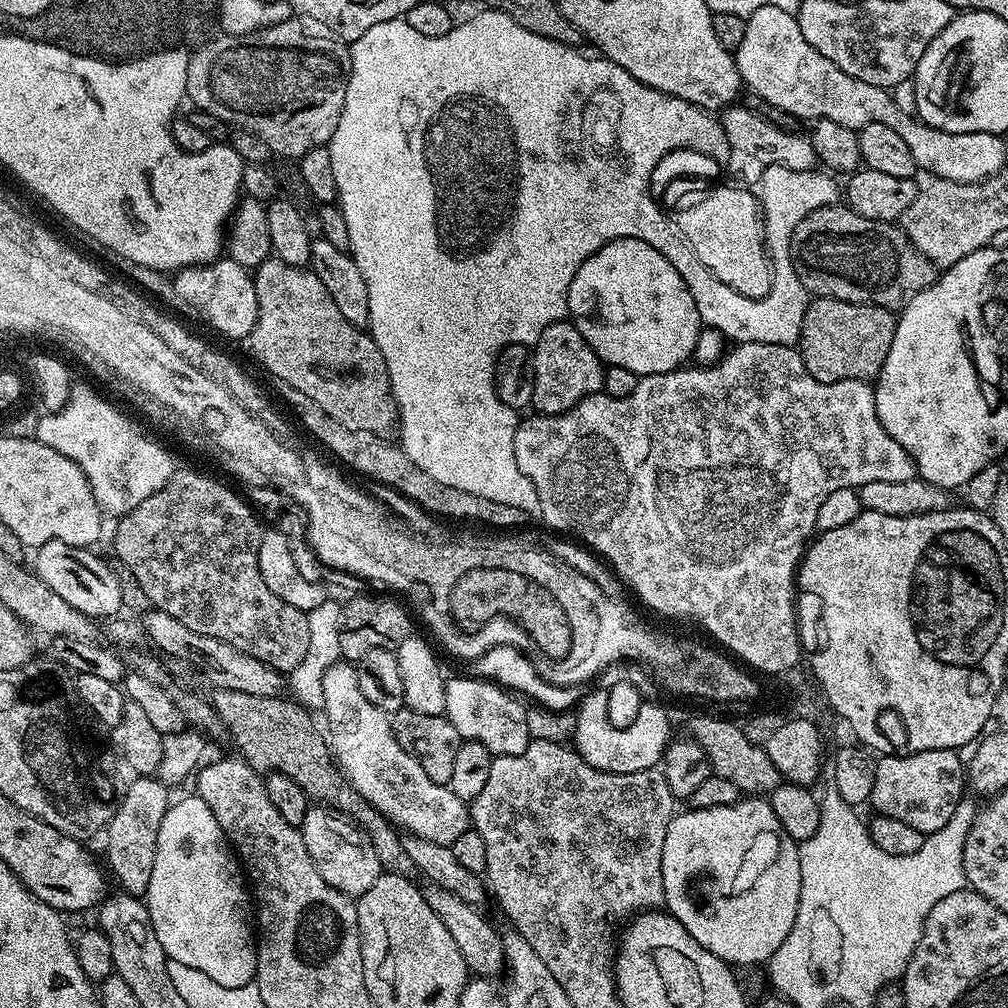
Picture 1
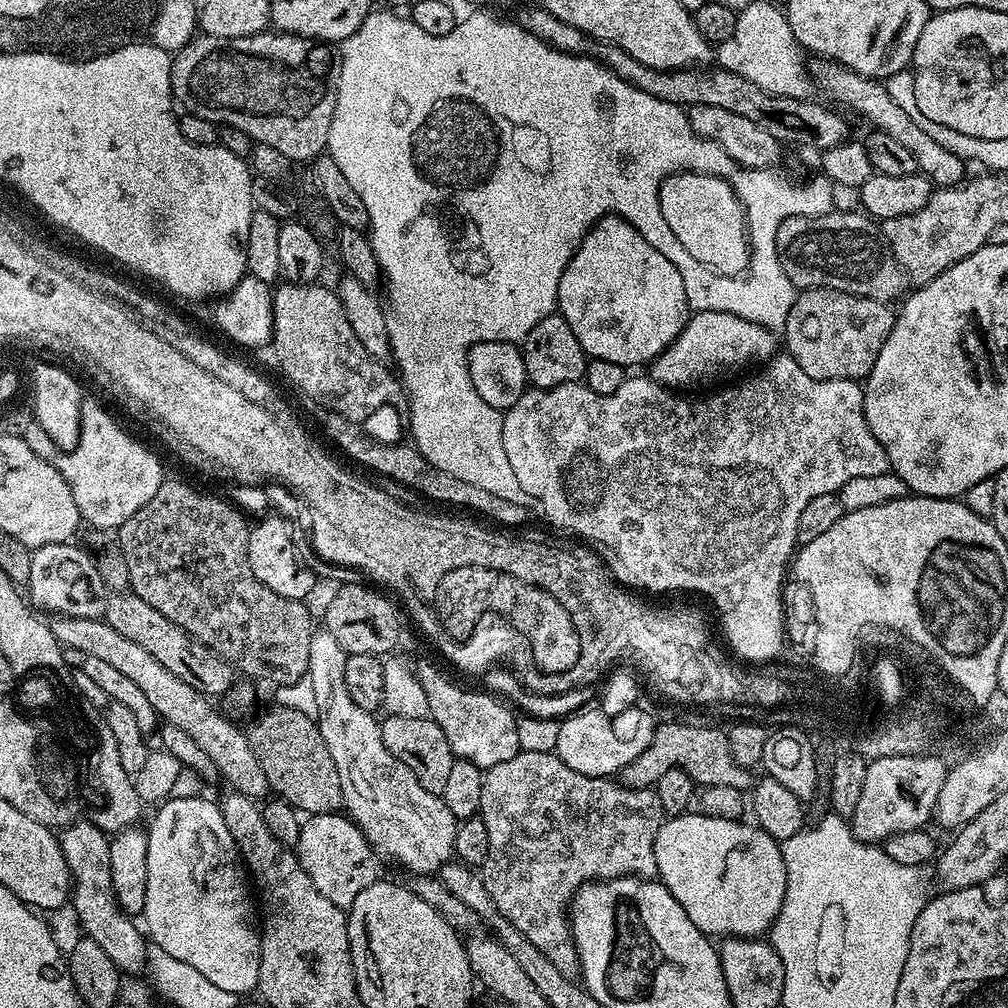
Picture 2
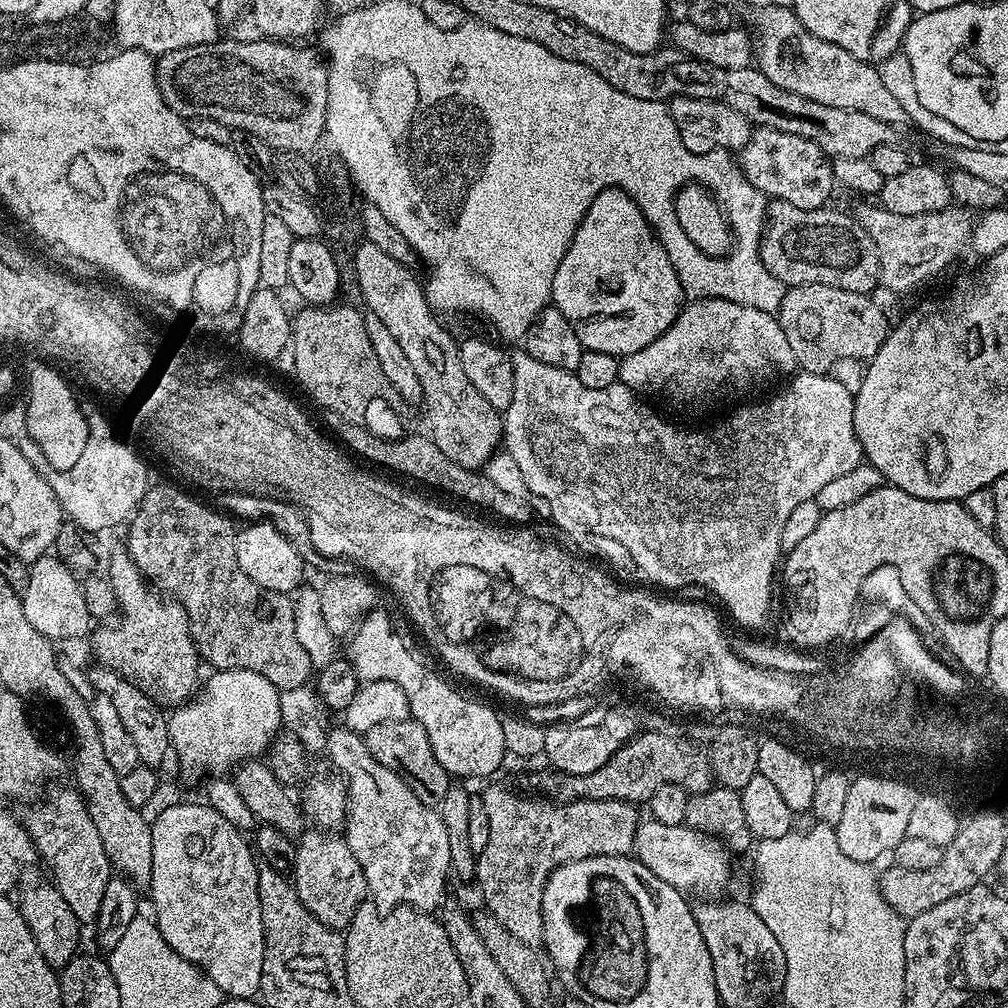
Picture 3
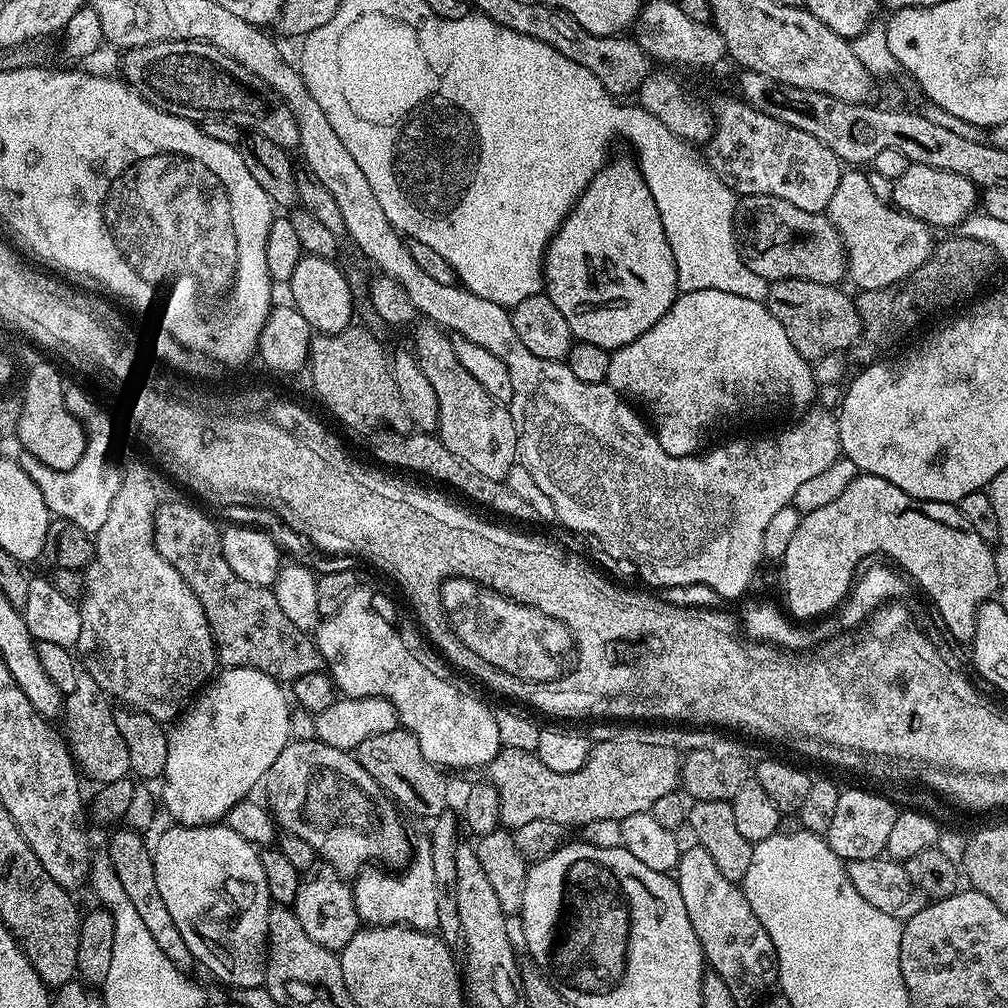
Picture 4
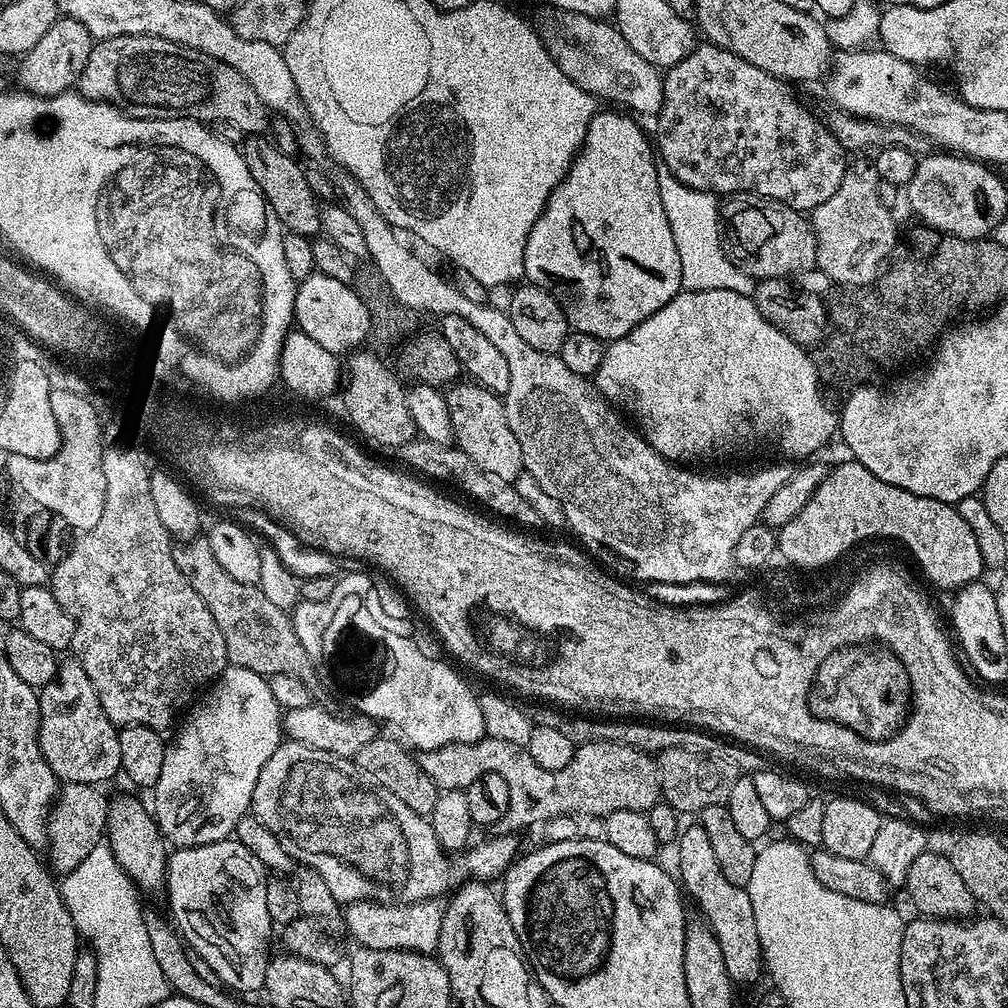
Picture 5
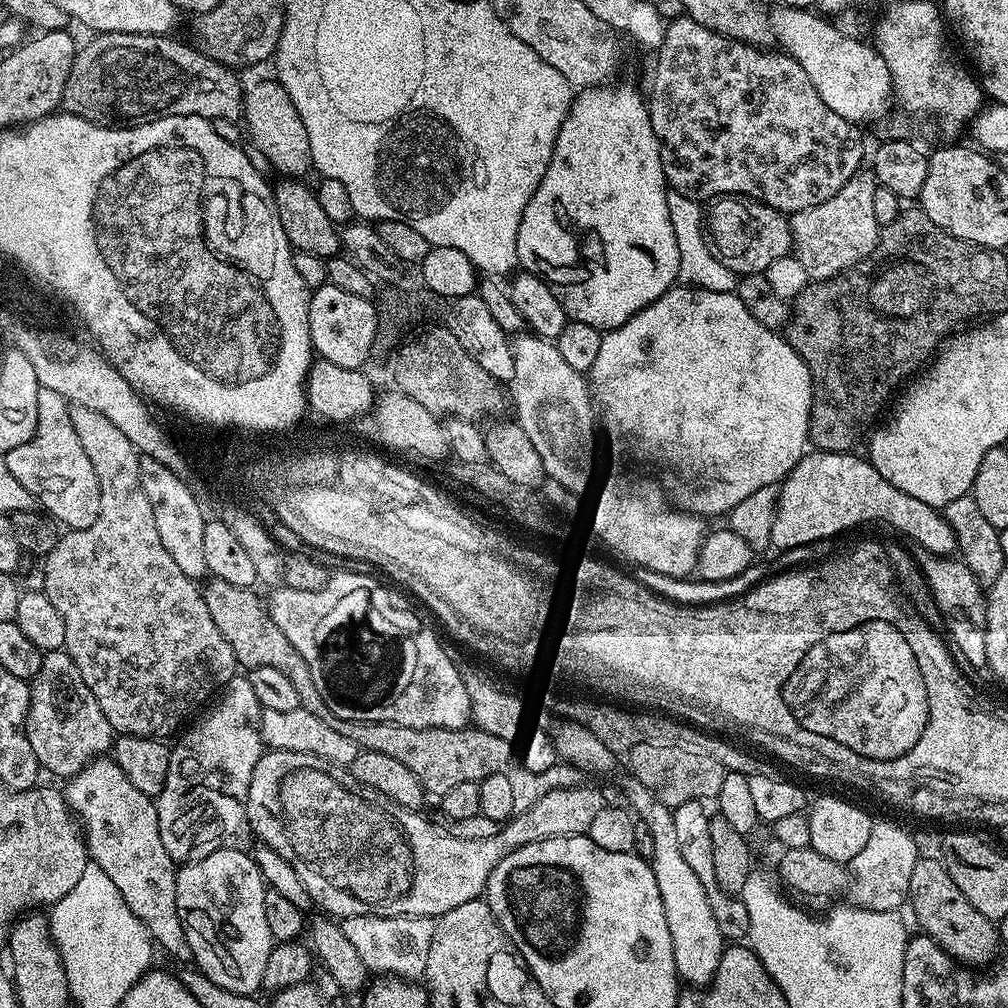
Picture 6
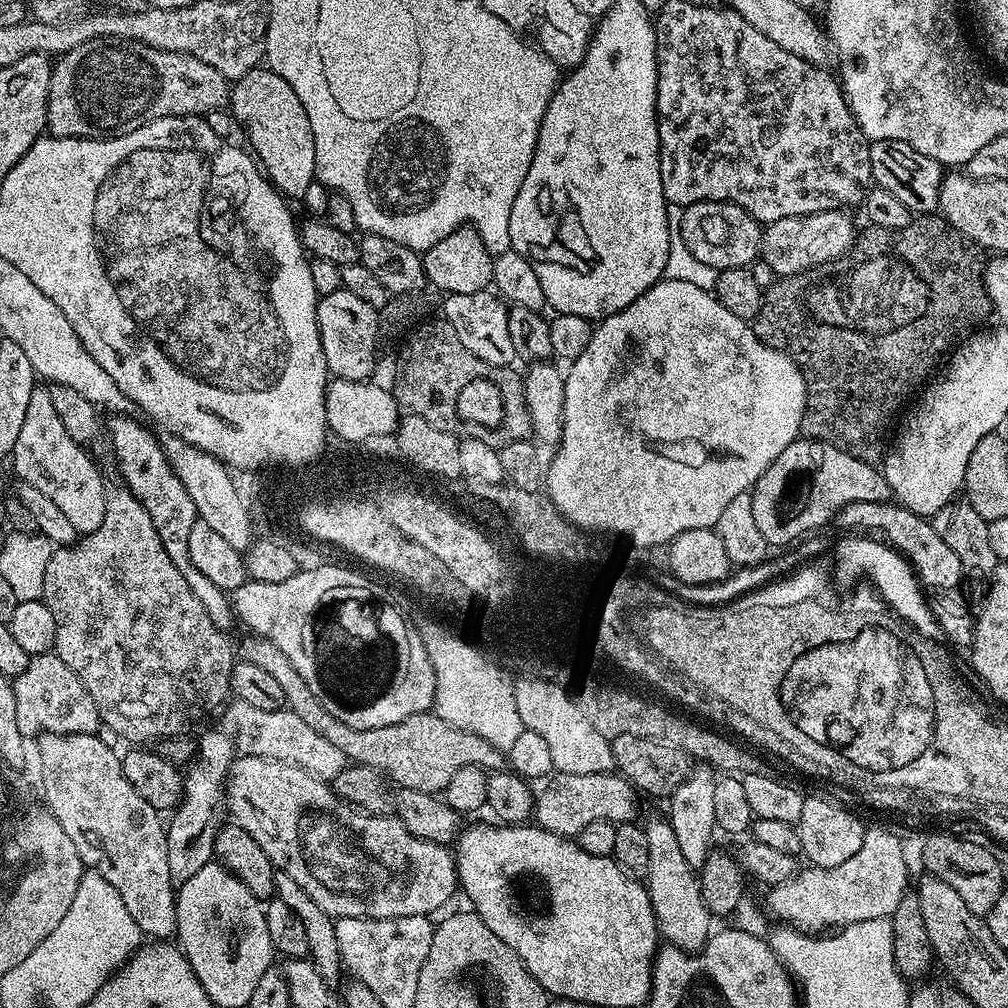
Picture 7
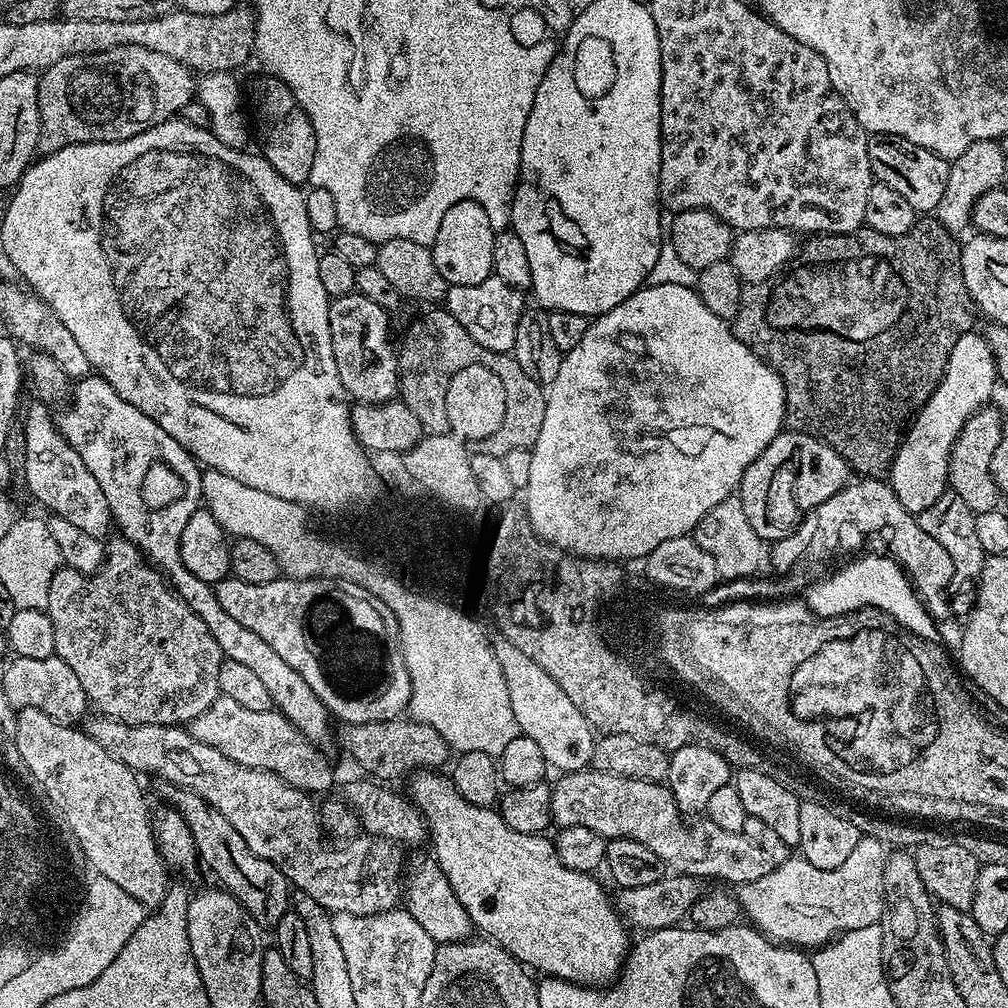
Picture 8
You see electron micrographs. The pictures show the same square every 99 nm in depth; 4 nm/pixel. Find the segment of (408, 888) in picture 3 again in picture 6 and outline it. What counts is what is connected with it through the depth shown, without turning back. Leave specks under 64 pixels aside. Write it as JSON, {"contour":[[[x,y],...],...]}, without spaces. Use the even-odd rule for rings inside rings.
{"contour":[[[346,916],[342,920],[346,938],[358,950],[369,973],[400,976],[413,982],[419,981],[426,970],[435,925],[431,916]]]}

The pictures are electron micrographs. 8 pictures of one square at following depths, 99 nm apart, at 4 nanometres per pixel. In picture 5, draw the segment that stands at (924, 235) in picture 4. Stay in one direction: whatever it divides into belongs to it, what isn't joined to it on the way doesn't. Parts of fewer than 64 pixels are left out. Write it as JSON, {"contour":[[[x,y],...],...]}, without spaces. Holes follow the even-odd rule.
{"contour":[[[856,158],[849,163],[848,169],[842,174],[842,186],[822,202],[822,206],[812,209],[810,219],[816,235],[816,268],[824,271],[834,283],[839,286],[859,286],[875,283],[870,274],[874,266],[880,265],[880,259],[885,261],[886,246],[893,244],[898,238],[896,220],[893,213],[878,198],[878,182],[880,175],[876,172],[875,163],[871,159]]]}

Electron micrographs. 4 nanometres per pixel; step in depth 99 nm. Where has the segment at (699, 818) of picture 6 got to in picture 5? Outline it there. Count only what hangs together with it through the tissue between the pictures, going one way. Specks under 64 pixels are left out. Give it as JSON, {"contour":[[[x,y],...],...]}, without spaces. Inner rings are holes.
{"contour":[[[699,823],[685,827],[678,837],[676,860],[680,863],[678,880],[687,899],[700,907],[699,915],[718,938],[718,947],[722,950],[722,959],[726,961],[726,974],[730,974],[733,985],[752,984],[765,971],[762,946],[758,942],[758,926],[754,923],[754,906],[750,903],[747,888],[739,888],[722,875],[718,867],[718,857],[706,838],[706,830]]]}

